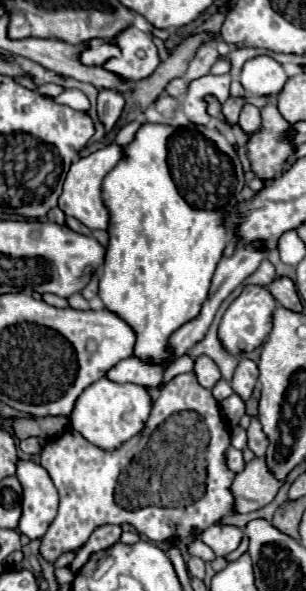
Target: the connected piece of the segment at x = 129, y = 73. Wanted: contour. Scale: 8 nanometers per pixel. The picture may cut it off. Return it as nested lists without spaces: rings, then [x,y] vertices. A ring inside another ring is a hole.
[[[129,27],[129,31],[125,31],[121,39],[113,39],[113,43],[121,47],[121,57],[109,59],[109,63],[103,65],[107,71],[113,71],[133,83],[149,77],[157,69],[159,51],[153,39],[137,27]]]

